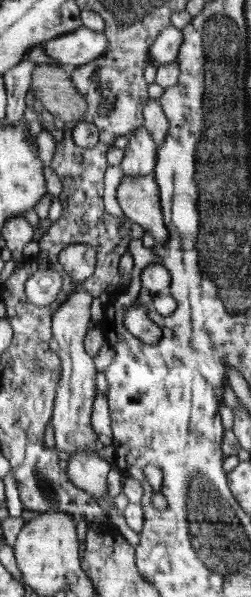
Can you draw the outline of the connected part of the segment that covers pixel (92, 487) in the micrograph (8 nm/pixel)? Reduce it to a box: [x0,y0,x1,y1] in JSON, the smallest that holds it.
[66,453,111,502]

